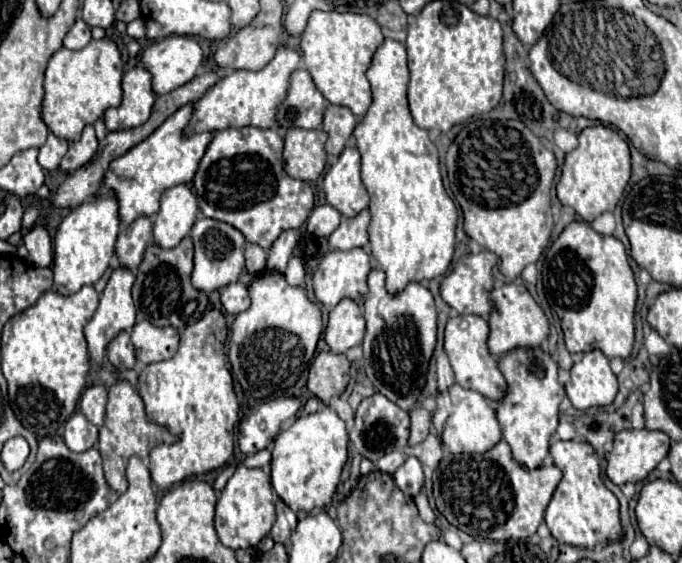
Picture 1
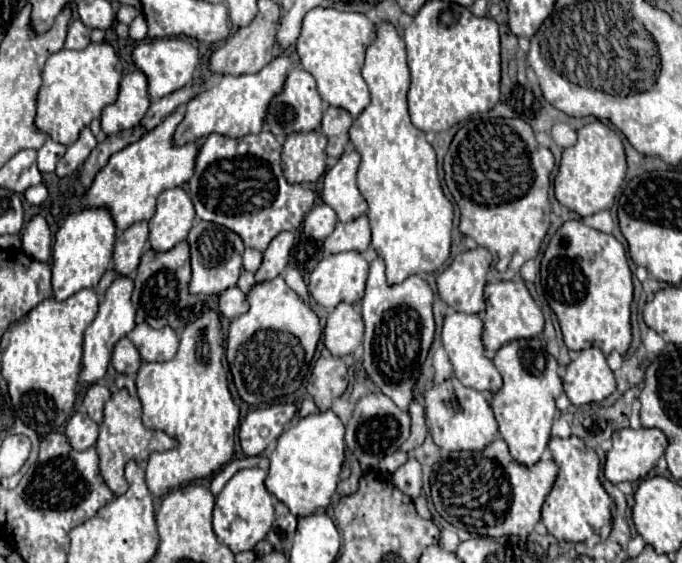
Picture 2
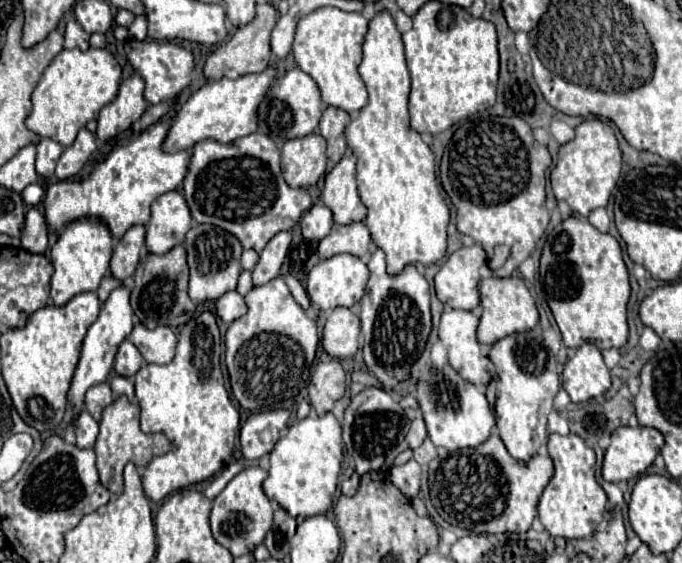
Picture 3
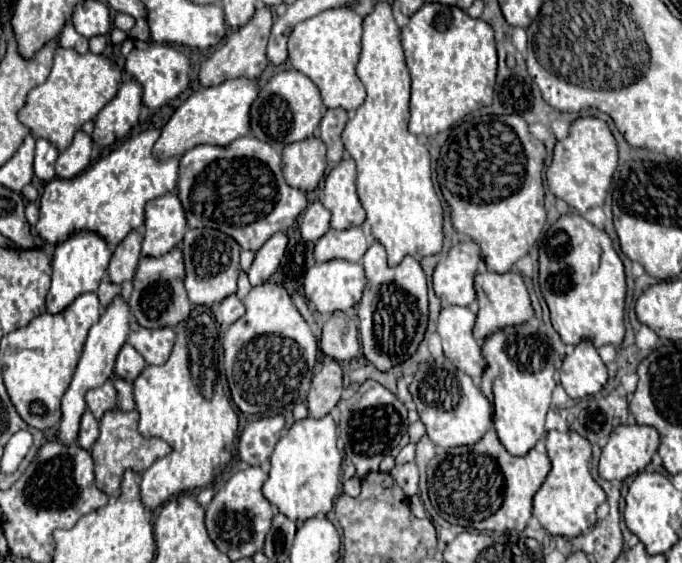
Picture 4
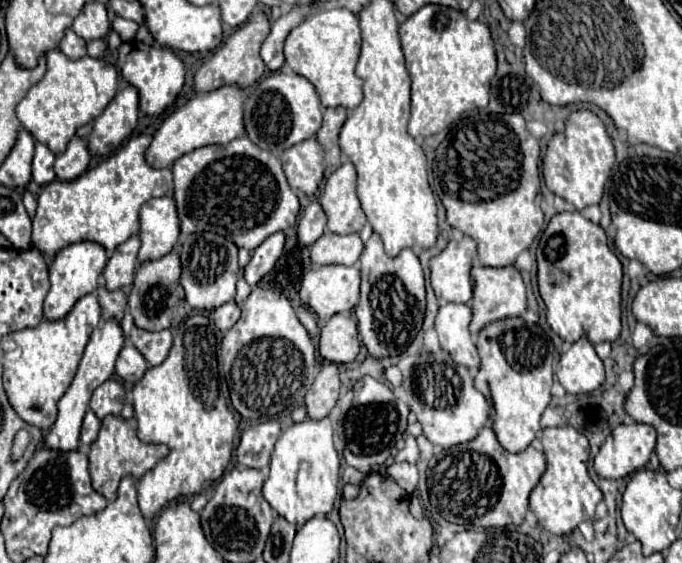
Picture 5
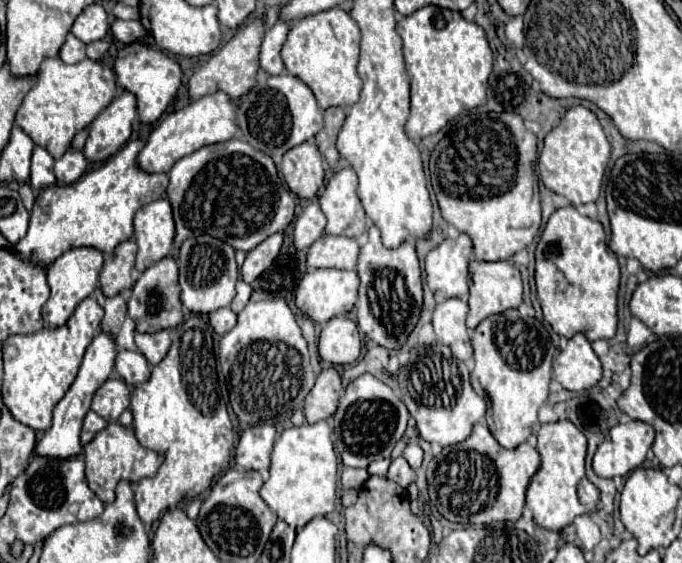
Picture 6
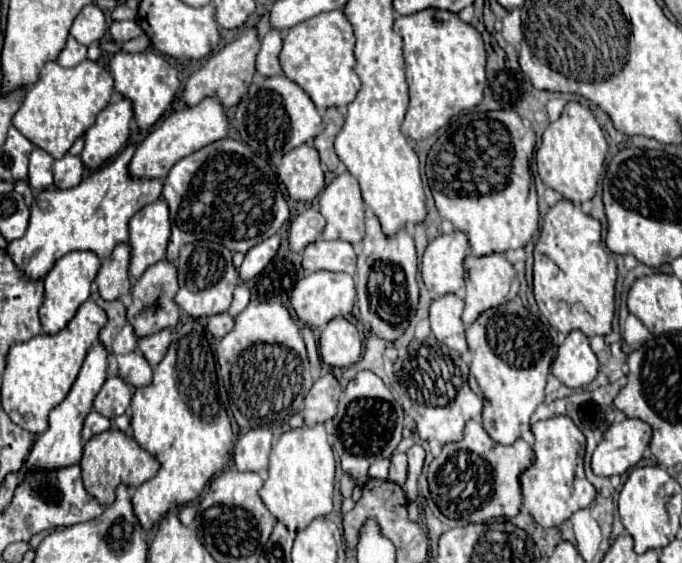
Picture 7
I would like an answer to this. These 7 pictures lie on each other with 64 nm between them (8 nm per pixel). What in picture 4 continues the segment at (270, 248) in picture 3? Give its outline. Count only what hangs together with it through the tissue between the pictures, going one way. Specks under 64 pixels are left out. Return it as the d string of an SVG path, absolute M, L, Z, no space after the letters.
M276 232L266 240L266 244L256 252L256 258L248 270L248 280L252 286L266 282L278 268L280 258L284 256L288 238L284 232Z

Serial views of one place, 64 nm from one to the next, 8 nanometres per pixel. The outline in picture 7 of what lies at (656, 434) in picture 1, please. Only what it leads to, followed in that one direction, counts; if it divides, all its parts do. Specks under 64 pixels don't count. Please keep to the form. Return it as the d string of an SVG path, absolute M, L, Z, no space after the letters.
M642 420L614 422L592 454L592 470L598 476L624 474L634 468L648 446L652 428Z

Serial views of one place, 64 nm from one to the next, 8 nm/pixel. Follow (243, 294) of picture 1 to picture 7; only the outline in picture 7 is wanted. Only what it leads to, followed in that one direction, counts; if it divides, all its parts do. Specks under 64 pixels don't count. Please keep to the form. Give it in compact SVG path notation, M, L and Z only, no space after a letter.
M216 314L208 318L206 330L214 336L214 338L224 338L230 330L234 328L234 320L228 314Z

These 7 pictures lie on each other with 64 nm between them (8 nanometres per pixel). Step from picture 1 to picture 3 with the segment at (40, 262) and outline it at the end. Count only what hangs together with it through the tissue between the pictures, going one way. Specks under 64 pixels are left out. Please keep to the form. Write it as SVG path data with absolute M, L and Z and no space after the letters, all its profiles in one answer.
M30 208L26 214L26 230L22 238L22 248L32 254L44 254L48 248L48 232L46 232L44 216L36 208Z

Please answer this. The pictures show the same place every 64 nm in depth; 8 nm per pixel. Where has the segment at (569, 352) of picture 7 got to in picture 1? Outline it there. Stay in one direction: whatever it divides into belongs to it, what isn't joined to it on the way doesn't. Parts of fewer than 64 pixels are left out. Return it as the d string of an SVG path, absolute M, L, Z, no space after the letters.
M590 350L580 362L570 368L570 382L566 394L574 408L586 410L592 406L606 406L614 400L618 382L610 370L608 358L600 350Z

